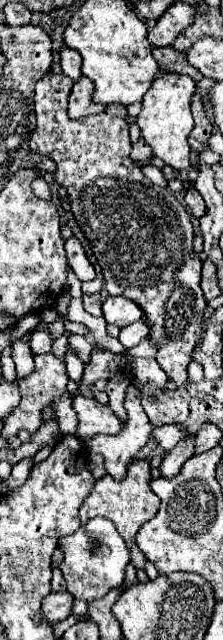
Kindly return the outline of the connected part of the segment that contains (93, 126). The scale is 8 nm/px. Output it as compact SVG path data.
M53 73L45 75L45 77L37 83L37 87L35 87L37 127L35 127L35 131L33 131L33 135L31 135L29 145L31 145L31 149L41 151L41 153L45 153L45 155L49 155L49 157L55 159L55 163L57 163L57 171L55 171L57 183L63 185L63 187L67 189L67 193L69 193L69 197L71 197L71 211L73 211L73 215L75 215L79 227L83 229L83 233L85 233L85 235L89 237L89 241L91 241L91 247L93 247L93 253L95 253L95 257L97 257L97 263L101 265L103 275L105 275L105 289L109 291L109 295L127 297L127 299L135 301L135 303L143 309L145 319L147 319L147 325L149 325L149 337L147 337L147 339L155 341L155 345L157 345L157 355L155 355L157 363L159 363L161 369L167 373L169 381L173 381L177 387L183 387L183 385L187 383L187 379L189 379L189 377L187 377L187 367L189 367L189 363L193 361L193 349L195 349L195 345L199 343L199 339L203 337L203 327L205 327L203 313L205 313L205 307L207 307L207 299L205 299L205 295L203 295L203 291L201 291L201 285L199 285L199 281L201 281L201 259L199 259L197 253L193 251L193 237L195 237L195 233L193 233L193 225L191 225L189 213L187 213L187 209L179 203L179 199L175 197L175 193L173 193L171 189L153 185L153 183L143 175L143 167L141 167L137 161L131 159L129 125L127 125L125 119L111 117L111 115L107 115L107 113L89 115L89 117L83 117L83 119L71 119L71 117L69 117L67 107L68 97L72 86L73 81L71 81L69 77L65 77L65 75L53 75Z

